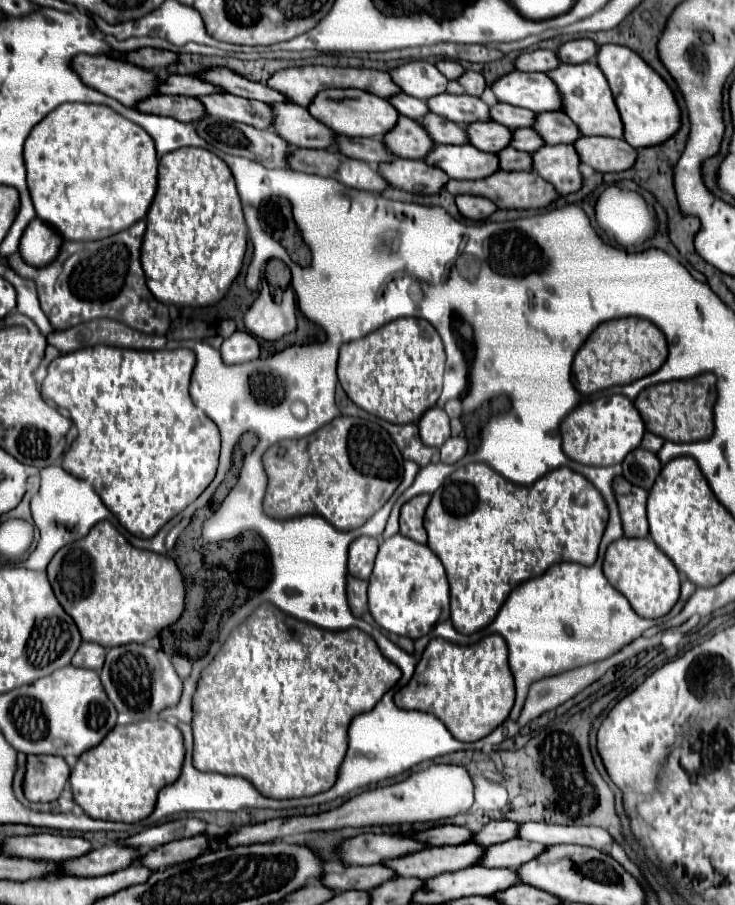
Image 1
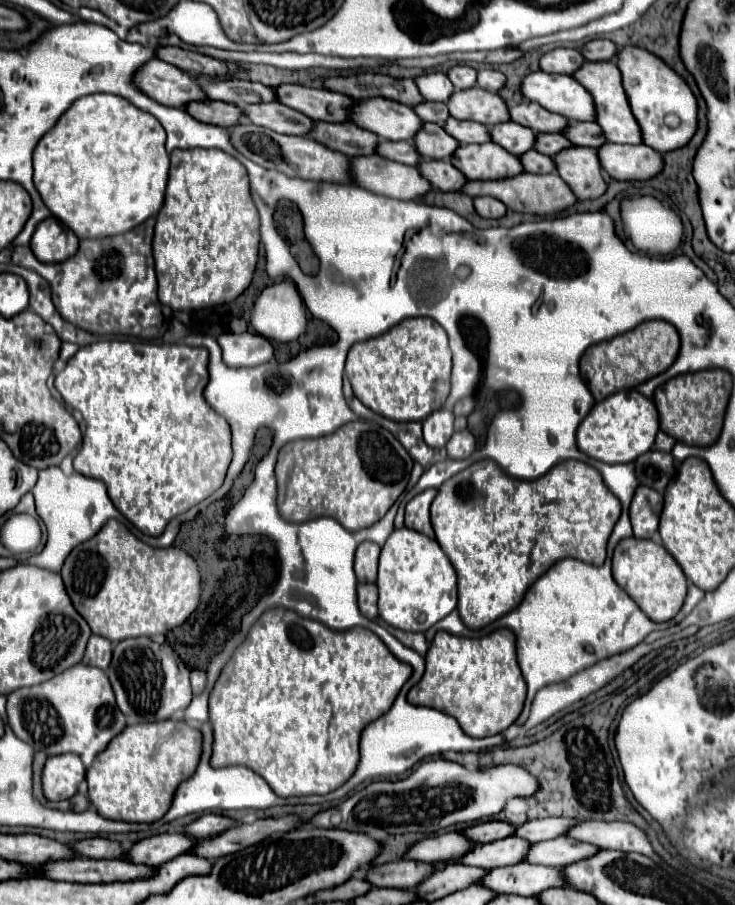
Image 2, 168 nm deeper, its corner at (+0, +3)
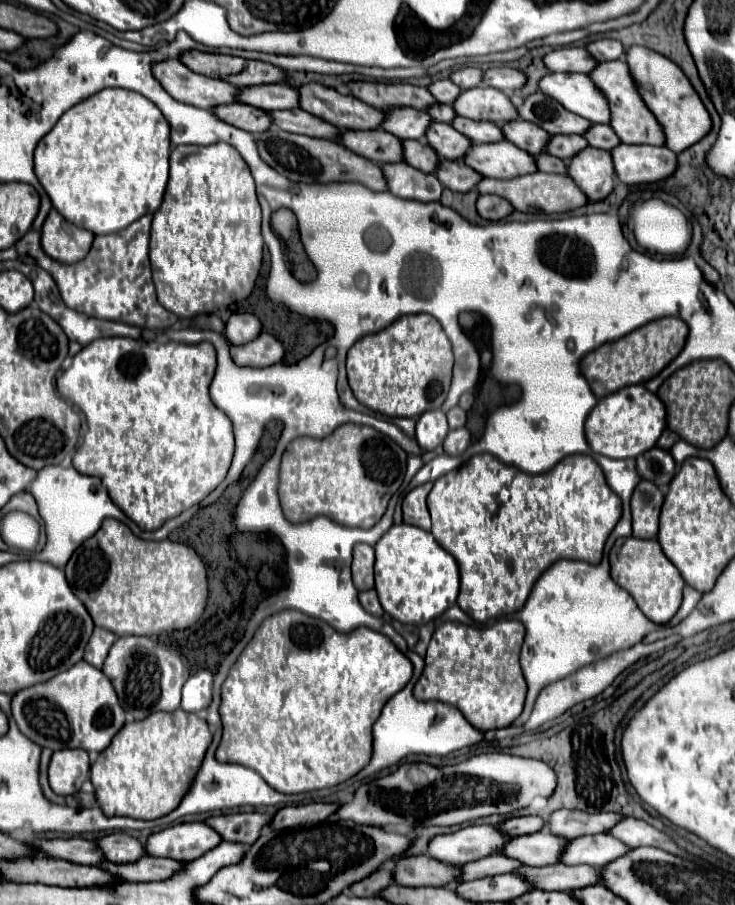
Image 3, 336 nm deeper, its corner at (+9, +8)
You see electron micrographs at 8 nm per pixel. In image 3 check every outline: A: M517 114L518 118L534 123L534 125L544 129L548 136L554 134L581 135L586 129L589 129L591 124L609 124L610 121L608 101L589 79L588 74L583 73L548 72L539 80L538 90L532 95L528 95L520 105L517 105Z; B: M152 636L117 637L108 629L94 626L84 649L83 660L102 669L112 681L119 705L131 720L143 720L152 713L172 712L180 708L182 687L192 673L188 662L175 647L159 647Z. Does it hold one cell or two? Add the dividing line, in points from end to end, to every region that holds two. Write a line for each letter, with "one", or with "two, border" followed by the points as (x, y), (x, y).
A: two, border (537, 90), (546, 96), (550, 96), (569, 111), (582, 116), (591, 123)
B: two, border (118, 637), (108, 648), (108, 652), (101, 665), (102, 668)

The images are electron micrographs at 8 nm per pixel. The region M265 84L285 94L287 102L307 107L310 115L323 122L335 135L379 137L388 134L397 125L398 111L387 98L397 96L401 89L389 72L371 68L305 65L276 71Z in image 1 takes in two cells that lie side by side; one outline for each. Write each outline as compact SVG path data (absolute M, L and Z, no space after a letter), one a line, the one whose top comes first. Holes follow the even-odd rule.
M305 65L302 67L284 68L271 74L271 77L265 84L277 90L278 93L285 94L287 102L297 103L302 107L308 107L308 104L312 102L319 92L325 92L325 90L330 88L360 89L375 96L383 97L383 99L397 96L397 93L401 92L400 87L394 83L389 72L371 68L344 68L340 66Z
M330 88L319 92L308 104L308 112L314 119L323 122L335 135L346 137L379 137L388 134L397 125L398 111L383 97L360 89Z

